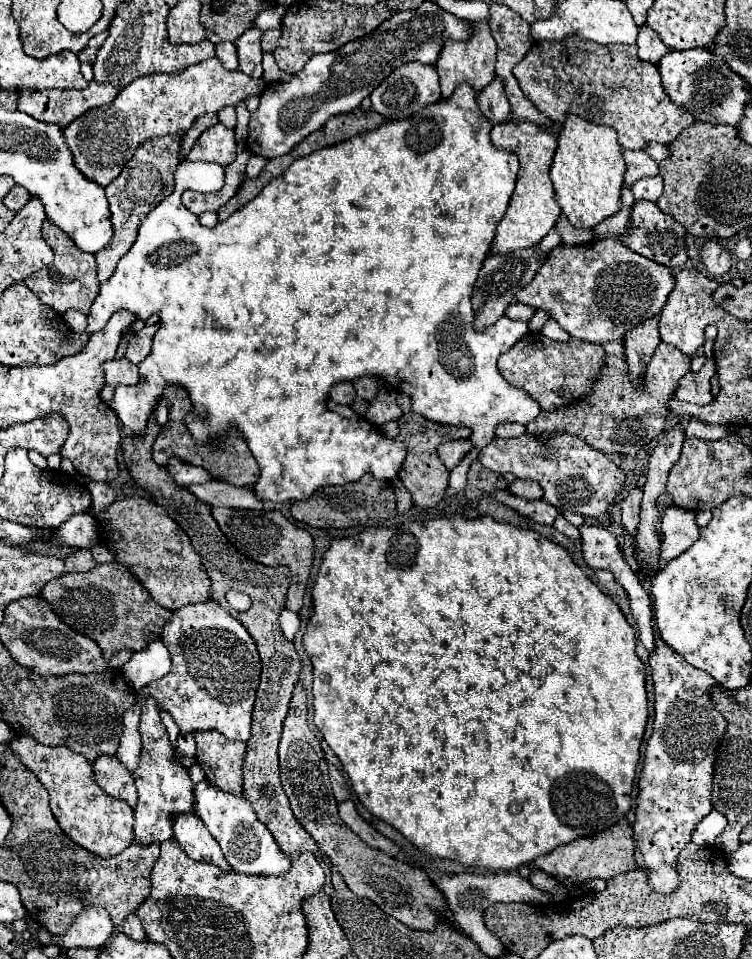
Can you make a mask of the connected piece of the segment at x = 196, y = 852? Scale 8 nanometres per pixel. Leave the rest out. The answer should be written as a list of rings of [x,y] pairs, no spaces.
[[[183,813],[175,817],[173,825],[173,837],[187,849],[187,855],[195,861],[207,861],[217,865],[221,871],[231,871],[231,865],[223,857],[223,851],[215,837],[203,827],[199,817],[193,817],[193,813]]]

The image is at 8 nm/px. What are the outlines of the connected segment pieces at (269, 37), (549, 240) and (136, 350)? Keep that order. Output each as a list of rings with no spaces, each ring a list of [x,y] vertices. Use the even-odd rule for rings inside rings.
[[[271,29],[271,31],[263,33],[263,37],[261,37],[261,49],[265,53],[273,53],[273,49],[277,47],[279,37],[281,37],[281,31],[279,29]]]
[[[551,229],[551,231],[543,237],[543,241],[539,243],[539,251],[541,251],[543,255],[547,255],[547,253],[557,245],[557,243],[561,243],[561,237],[557,235],[557,231],[555,231],[555,229]]]
[[[157,325],[153,327],[143,327],[141,331],[137,331],[131,339],[129,339],[129,345],[127,345],[127,353],[125,357],[133,363],[133,365],[139,365],[151,351],[151,337],[155,335],[157,331]]]

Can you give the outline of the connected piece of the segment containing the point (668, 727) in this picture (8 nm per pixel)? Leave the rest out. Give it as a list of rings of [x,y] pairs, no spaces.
[[[655,637],[649,665],[655,683],[655,721],[639,779],[637,819],[633,825],[635,862],[637,868],[647,870],[653,890],[669,894],[679,886],[677,857],[681,849],[691,841],[691,833],[699,821],[713,809],[711,787],[715,779],[715,759],[719,743],[727,733],[727,721],[711,699],[717,681],[683,661],[661,637]]]

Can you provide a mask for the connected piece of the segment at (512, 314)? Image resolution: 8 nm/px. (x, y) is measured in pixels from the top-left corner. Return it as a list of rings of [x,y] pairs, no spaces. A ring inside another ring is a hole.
[[[513,303],[505,311],[505,315],[509,319],[519,319],[519,321],[529,321],[533,317],[533,313],[535,313],[535,309],[529,305],[523,305],[523,303]]]

